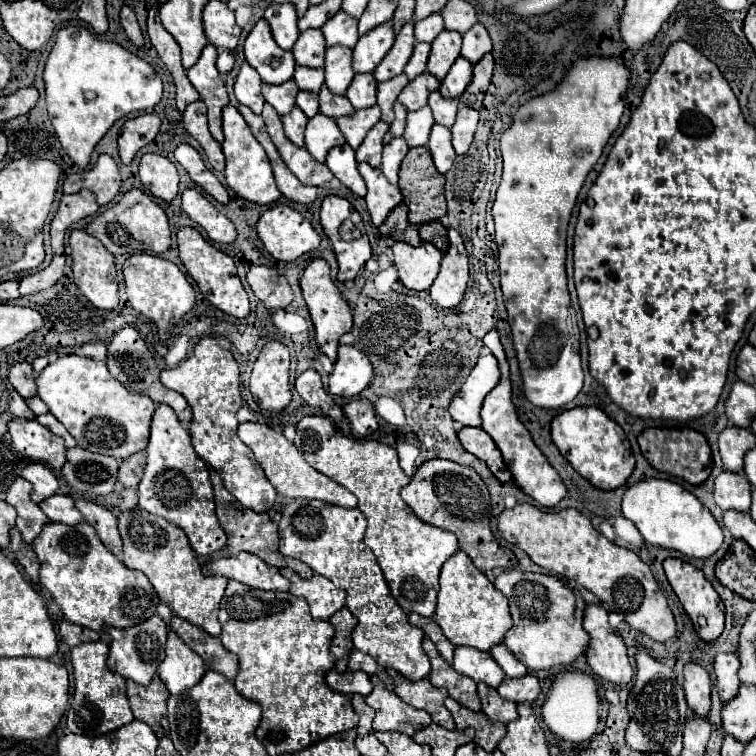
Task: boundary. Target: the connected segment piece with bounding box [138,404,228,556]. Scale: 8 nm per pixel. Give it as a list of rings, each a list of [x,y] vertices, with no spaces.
[[[160,404],[152,416],[148,464],[138,484],[138,506],[154,516],[166,518],[174,526],[182,528],[196,554],[212,554],[226,546],[226,534],[214,512],[214,494],[210,484],[210,472],[206,462],[194,452],[190,434],[180,426],[174,410],[168,404]]]

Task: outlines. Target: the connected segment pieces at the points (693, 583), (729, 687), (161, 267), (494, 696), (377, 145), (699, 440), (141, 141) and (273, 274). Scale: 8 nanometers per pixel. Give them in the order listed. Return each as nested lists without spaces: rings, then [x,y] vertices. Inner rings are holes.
[[[668,558],[668,560],[664,560],[664,572],[666,572],[666,578],[668,578],[672,590],[676,592],[678,600],[682,602],[686,614],[690,616],[698,638],[704,640],[704,642],[714,642],[724,630],[724,604],[722,604],[718,592],[704,578],[704,574],[698,568],[694,568],[692,564],[688,564],[688,562]]]
[[[718,654],[714,660],[716,688],[722,702],[728,702],[738,694],[740,688],[738,668],[740,668],[740,660],[736,654]]]
[[[134,254],[124,262],[122,270],[128,302],[136,312],[148,316],[158,326],[158,330],[168,330],[174,322],[182,320],[192,310],[196,302],[194,288],[174,262],[150,254]]]
[[[484,682],[478,684],[478,696],[482,700],[482,712],[492,720],[492,722],[502,722],[508,724],[514,718],[518,718],[516,712],[516,704],[508,702],[504,698],[498,696],[498,692],[490,686],[486,686]]]
[[[378,122],[368,136],[364,138],[364,142],[360,144],[360,148],[356,150],[356,160],[358,162],[368,162],[372,168],[380,168],[380,156],[382,156],[382,140],[384,134],[388,132],[388,126]]]
[[[650,428],[644,430],[638,436],[638,444],[640,450],[644,454],[644,458],[650,462],[650,466],[654,466],[658,472],[666,472],[670,476],[682,478],[688,484],[702,484],[712,470],[712,450],[708,446],[708,440],[690,428],[682,428],[682,430],[668,430],[668,428]]]
[[[142,114],[126,120],[122,126],[122,134],[118,138],[122,164],[130,164],[136,152],[154,140],[158,130],[160,130],[160,118],[156,114]]]
[[[252,266],[246,276],[252,292],[268,310],[286,308],[292,302],[292,290],[288,280],[278,270],[268,266]]]

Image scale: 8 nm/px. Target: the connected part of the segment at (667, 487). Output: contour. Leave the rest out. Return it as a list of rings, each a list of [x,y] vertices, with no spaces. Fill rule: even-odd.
[[[648,478],[630,486],[622,498],[622,514],[634,522],[648,544],[676,550],[688,558],[710,558],[722,546],[722,530],[710,510],[692,492],[670,480]]]

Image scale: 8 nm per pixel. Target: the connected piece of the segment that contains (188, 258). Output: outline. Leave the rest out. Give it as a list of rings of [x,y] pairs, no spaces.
[[[180,228],[176,238],[178,238],[178,250],[180,250],[180,260],[182,260],[184,268],[194,278],[194,282],[198,284],[202,294],[208,298],[208,302],[230,316],[246,318],[250,312],[248,294],[246,294],[240,278],[236,276],[236,264],[232,262],[232,258],[226,256],[224,252],[216,250],[212,244],[208,244],[196,228]]]

